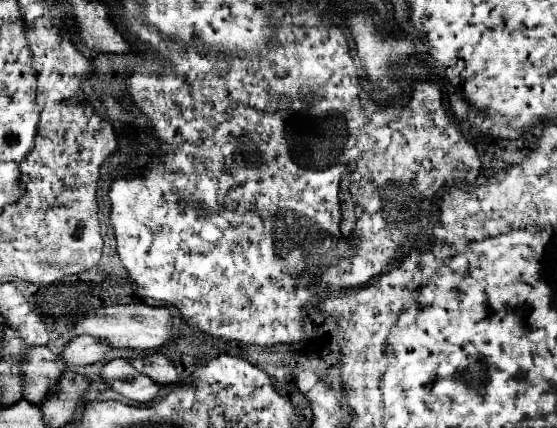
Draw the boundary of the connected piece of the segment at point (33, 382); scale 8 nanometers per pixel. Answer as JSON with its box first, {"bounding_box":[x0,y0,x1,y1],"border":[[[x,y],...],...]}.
{"bounding_box":[24,346,62,404],"border":[[[32,346],[32,350],[28,350],[28,362],[24,362],[24,400],[38,404],[48,390],[56,386],[60,370],[48,372],[48,368],[62,368],[62,362],[56,360],[46,346]]]}

